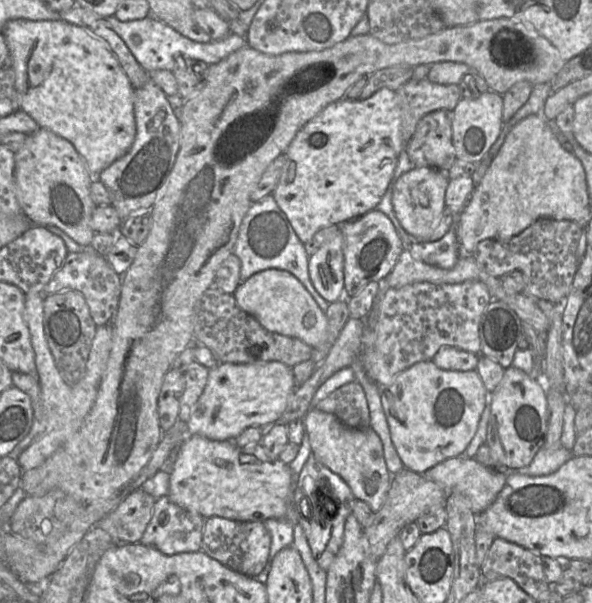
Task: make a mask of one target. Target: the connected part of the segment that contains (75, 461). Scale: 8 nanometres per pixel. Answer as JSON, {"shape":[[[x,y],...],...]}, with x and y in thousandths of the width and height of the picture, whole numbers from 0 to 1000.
{"shape":[[[840,30],[807,35],[794,41],[752,45],[748,50],[723,58],[711,65],[686,66],[671,73],[652,73],[625,56],[590,60],[584,66],[541,85],[483,86],[471,91],[448,90],[434,85],[417,73],[392,86],[368,104],[353,108],[351,123],[345,143],[319,163],[311,164],[304,207],[304,247],[296,272],[279,303],[279,308],[255,347],[257,376],[245,401],[231,410],[231,420],[225,436],[204,459],[204,486],[198,517],[186,537],[189,539],[189,577],[182,594],[177,617],[172,624],[162,663],[140,697],[135,710],[123,718],[71,771],[41,779],[35,789],[35,809],[51,823],[71,823],[88,813],[105,813],[139,834],[154,834],[184,828],[206,806],[218,799],[253,765],[279,716],[269,700],[267,660],[272,648],[275,627],[289,612],[294,595],[328,566],[329,509],[343,486],[360,474],[363,454],[373,436],[389,423],[402,396],[410,362],[426,340],[424,322],[434,310],[451,277],[471,257],[481,255],[488,240],[502,221],[532,192],[535,192],[556,172],[583,163],[584,153],[613,126],[666,109],[731,108],[740,103],[762,101],[789,108],[796,118],[813,124],[821,134],[828,151],[845,158],[855,154],[868,139],[890,134],[899,141],[931,138],[943,119],[951,113],[953,101],[944,85],[919,61],[909,56],[892,40],[870,32]]]}

